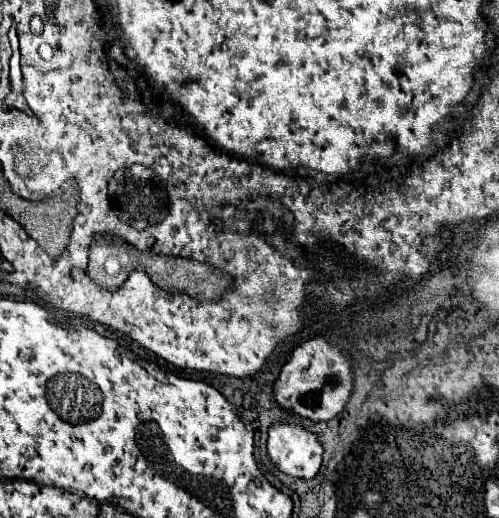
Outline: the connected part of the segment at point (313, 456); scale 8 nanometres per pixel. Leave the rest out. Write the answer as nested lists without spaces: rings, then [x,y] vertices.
[[[273,424],[267,440],[269,460],[287,476],[315,478],[321,468],[323,448],[319,438],[293,424]]]

